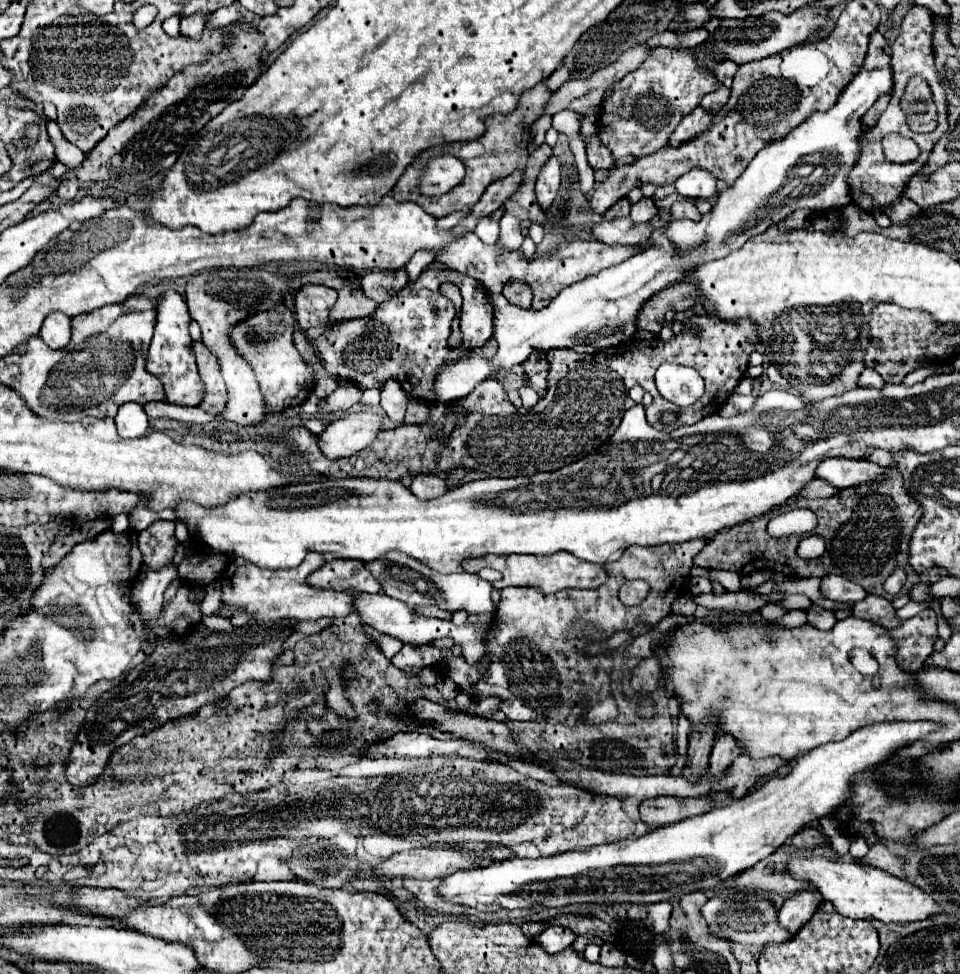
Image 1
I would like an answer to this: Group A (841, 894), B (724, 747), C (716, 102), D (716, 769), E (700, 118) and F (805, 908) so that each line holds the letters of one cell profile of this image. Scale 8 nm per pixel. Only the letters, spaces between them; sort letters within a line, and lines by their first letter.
A
B D
C
E
F

